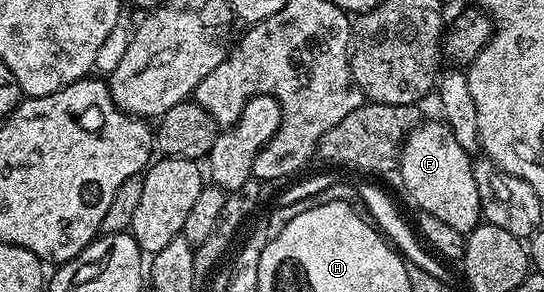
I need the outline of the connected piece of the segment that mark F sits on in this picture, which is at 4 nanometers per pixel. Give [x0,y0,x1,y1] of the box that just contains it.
[398,121,482,233]

